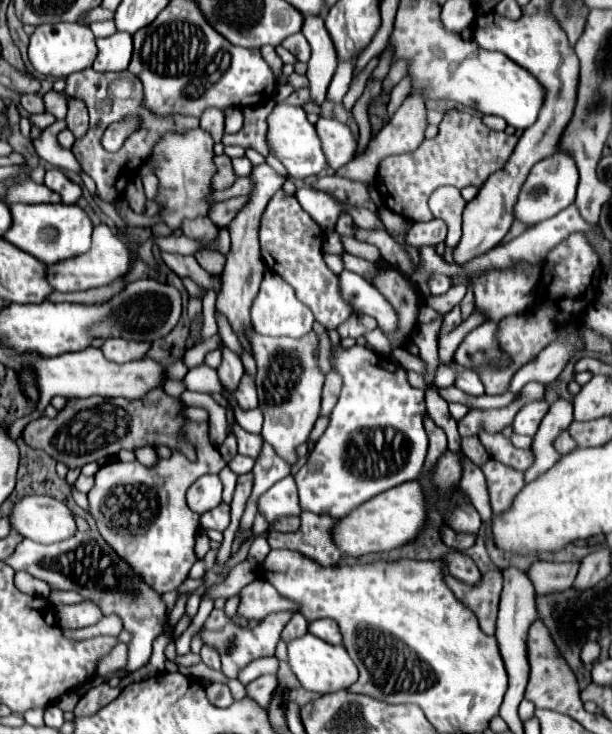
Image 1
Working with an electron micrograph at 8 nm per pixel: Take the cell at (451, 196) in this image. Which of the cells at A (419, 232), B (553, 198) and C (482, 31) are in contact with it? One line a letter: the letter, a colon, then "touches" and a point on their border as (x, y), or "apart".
A: touches (446, 226)
B: apart
C: touches (461, 224)

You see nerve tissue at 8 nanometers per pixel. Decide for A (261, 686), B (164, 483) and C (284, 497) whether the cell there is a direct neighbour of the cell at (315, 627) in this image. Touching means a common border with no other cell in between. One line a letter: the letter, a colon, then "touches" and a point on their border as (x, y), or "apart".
A: apart
B: apart
C: apart

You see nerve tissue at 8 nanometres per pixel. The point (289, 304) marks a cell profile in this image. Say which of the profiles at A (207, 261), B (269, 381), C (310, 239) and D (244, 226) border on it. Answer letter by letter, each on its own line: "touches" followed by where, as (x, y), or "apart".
A: apart
B: touches (278, 336)
C: touches (294, 292)
D: touches (255, 298)

